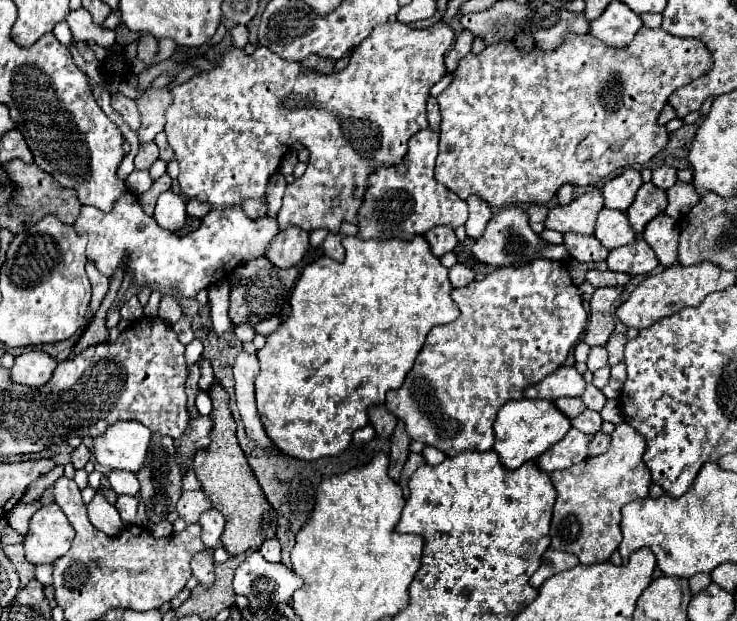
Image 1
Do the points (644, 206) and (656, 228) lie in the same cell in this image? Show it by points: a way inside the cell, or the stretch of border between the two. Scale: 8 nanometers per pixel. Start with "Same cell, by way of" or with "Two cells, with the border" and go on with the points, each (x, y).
Two cells, with the border (640, 237), (643, 234), (643, 231), (645, 230), (647, 223), (649, 223), (651, 219), (657, 217), (657, 215), (660, 215), (661, 213), (665, 212)

